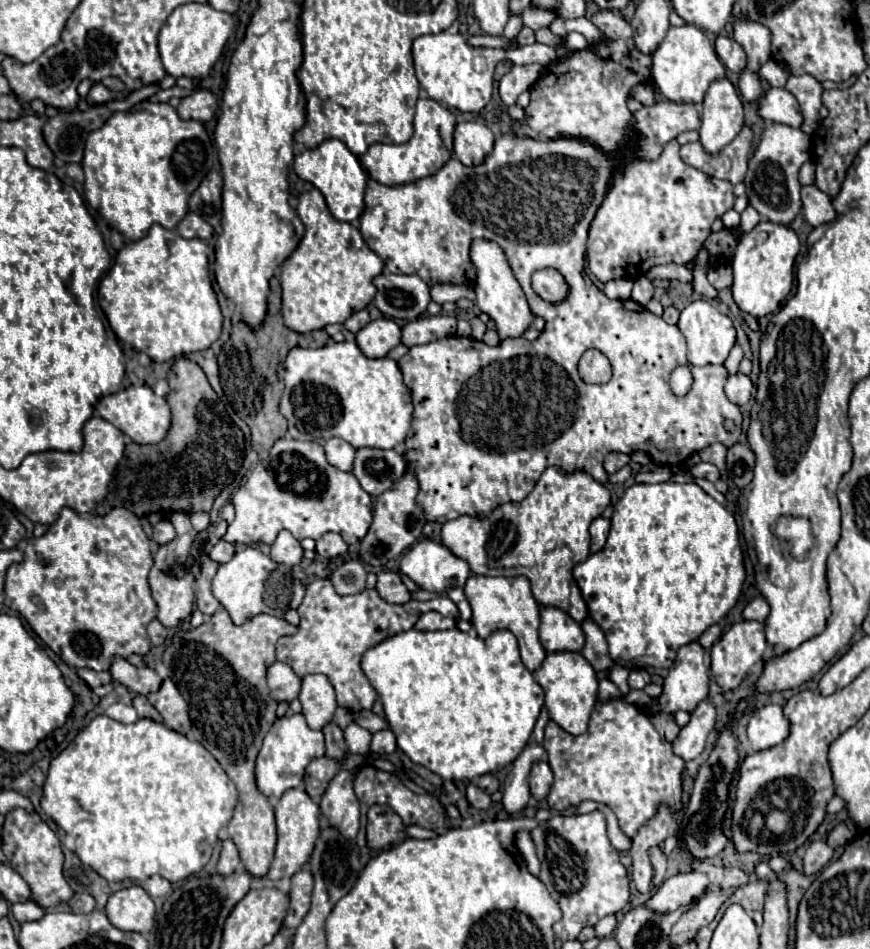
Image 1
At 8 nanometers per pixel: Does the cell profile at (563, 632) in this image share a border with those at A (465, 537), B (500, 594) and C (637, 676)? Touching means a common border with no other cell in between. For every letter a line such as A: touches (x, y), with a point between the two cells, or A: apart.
A: touches (563, 611)
B: touches (538, 632)
C: apart

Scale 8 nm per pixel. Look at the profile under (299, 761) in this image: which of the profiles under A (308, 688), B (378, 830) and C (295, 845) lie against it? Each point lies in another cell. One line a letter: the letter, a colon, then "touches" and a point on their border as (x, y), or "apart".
A: touches (308, 725)
B: apart
C: touches (287, 790)

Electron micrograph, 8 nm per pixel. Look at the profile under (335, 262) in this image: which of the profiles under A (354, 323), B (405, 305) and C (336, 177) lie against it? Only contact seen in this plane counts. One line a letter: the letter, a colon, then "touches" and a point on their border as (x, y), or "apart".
A: touches (352, 313)
B: touches (375, 285)
C: touches (329, 209)

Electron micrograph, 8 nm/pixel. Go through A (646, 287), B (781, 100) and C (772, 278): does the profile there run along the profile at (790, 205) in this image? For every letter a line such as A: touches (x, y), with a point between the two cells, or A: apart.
A: apart
B: touches (783, 123)
C: touches (776, 221)

